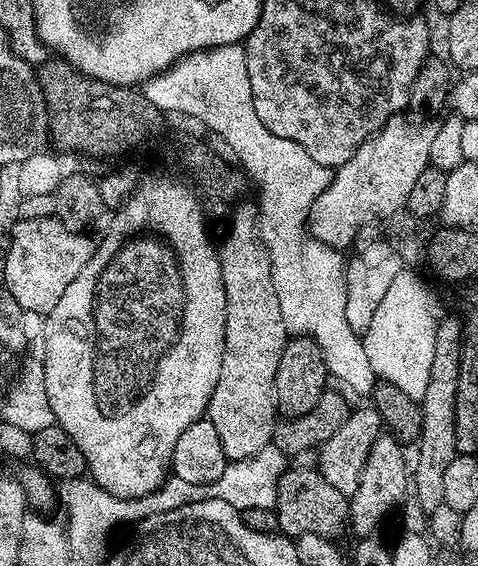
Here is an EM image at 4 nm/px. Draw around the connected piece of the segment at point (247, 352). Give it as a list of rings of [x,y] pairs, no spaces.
[[[240,201],[235,204],[236,212],[232,215],[232,228],[224,239],[224,244],[219,244],[220,264],[222,265],[222,285],[226,289],[226,329],[224,330],[224,352],[222,353],[222,373],[218,373],[218,385],[214,385],[214,393],[209,397],[206,417],[214,425],[218,433],[218,441],[222,441],[222,453],[230,461],[242,458],[254,457],[259,451],[271,444],[272,434],[278,422],[276,409],[276,374],[278,373],[278,361],[282,361],[282,349],[288,343],[290,334],[282,321],[282,305],[278,305],[278,293],[274,293],[274,277],[270,273],[270,253],[266,249],[266,241],[260,232],[260,217],[255,202]]]

